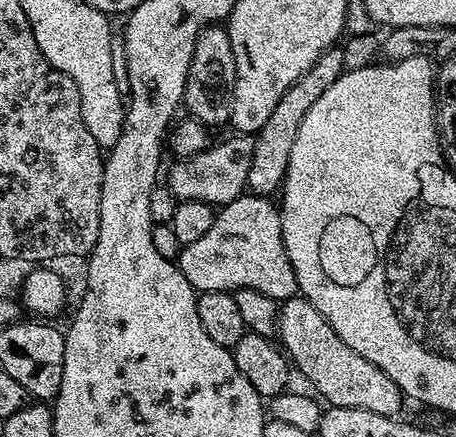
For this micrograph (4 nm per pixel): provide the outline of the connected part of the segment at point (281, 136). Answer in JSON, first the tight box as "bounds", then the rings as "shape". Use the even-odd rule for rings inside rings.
{"bounds":[246,47,345,197],"shape":[[[339,47],[326,49],[314,67],[304,77],[297,79],[297,83],[293,83],[293,87],[289,87],[285,95],[281,95],[281,103],[273,107],[273,115],[269,115],[266,123],[259,128],[254,138],[255,146],[246,186],[252,194],[271,197],[280,192],[282,183],[287,178],[289,155],[293,155],[293,143],[297,143],[297,131],[301,131],[301,123],[309,107],[313,107],[313,103],[317,103],[317,99],[321,99],[321,95],[325,95],[325,91],[333,87],[333,83],[337,83],[337,79],[345,71],[341,50]]]}

